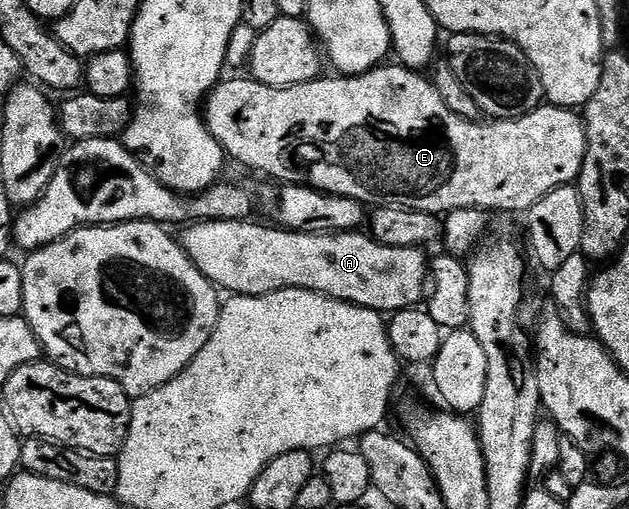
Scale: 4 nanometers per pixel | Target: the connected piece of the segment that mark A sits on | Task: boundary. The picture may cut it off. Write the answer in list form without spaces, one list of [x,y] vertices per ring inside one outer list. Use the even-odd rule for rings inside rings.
[[[243,220],[241,222],[195,222],[187,225],[183,234],[180,234],[182,250],[190,257],[192,264],[196,264],[196,268],[200,268],[200,272],[215,286],[223,291],[229,292],[231,295],[247,294],[248,296],[260,296],[261,294],[271,294],[277,290],[314,290],[318,294],[326,294],[329,298],[333,298],[335,302],[351,302],[353,306],[363,306],[369,310],[379,312],[397,312],[399,310],[413,310],[419,305],[418,302],[428,290],[428,258],[425,258],[423,251],[419,247],[412,248],[392,248],[385,246],[379,242],[375,242],[369,233],[363,232],[331,232],[329,234],[303,234],[300,230],[288,230],[279,228],[277,225],[261,226],[255,220]]]

